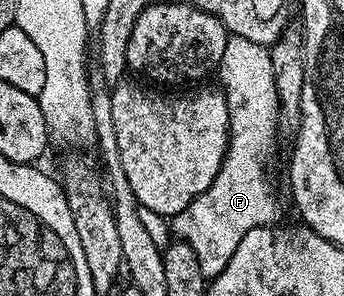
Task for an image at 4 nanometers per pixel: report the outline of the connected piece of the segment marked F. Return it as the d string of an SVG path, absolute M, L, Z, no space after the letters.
M229 37L227 47L223 51L223 59L219 66L221 73L220 88L227 99L229 112L229 146L225 152L223 163L219 167L219 175L183 211L179 211L171 219L171 233L178 241L185 241L191 251L199 258L199 268L207 279L217 276L231 263L231 255L235 255L235 247L247 235L247 231L257 229L260 225L273 225L277 217L277 201L273 198L273 189L269 186L269 177L265 174L265 156L273 145L273 136L277 133L277 121L281 117L281 100L275 87L275 71L270 50L264 45L253 43L242 37Z

